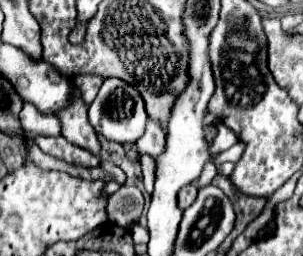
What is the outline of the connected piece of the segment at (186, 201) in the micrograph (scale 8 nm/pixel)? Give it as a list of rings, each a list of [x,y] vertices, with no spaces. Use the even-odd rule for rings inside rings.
[[[194,183],[184,185],[184,189],[180,189],[180,193],[178,193],[178,205],[182,209],[186,209],[196,199],[196,193],[198,193],[198,187]]]

